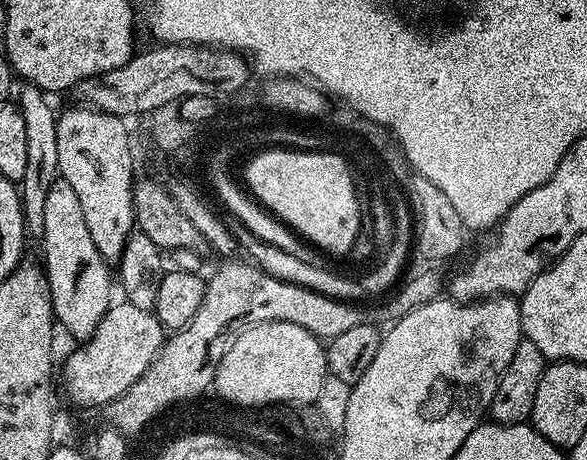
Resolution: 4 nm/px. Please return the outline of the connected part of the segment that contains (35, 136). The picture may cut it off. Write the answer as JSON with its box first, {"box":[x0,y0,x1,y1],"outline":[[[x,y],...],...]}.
{"box":[19,85,59,235],"outline":[[[22,85],[19,105],[23,112],[23,125],[27,128],[27,172],[19,183],[21,211],[25,213],[25,228],[30,235],[43,232],[43,208],[47,205],[47,192],[59,180],[59,140],[57,139],[58,111],[48,102],[46,91],[37,86]]]}

